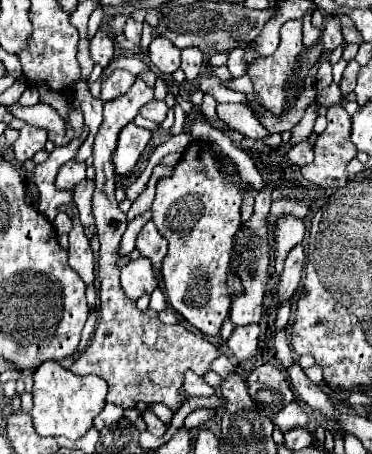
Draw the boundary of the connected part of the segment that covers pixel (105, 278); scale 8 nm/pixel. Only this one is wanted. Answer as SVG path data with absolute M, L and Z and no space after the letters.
M136 79L130 91L114 101L104 103L104 121L94 139L94 167L96 167L96 191L92 199L92 209L96 217L96 233L100 237L100 261L98 261L98 277L100 277L100 313L98 327L92 335L92 343L86 351L74 361L70 371L74 375L98 375L108 383L108 403L114 403L122 409L134 409L138 403L162 403L176 413L186 393L182 391L184 373L190 369L196 375L204 377L210 371L210 363L220 355L220 351L206 341L200 333L188 331L184 325L164 325L158 319L156 311L140 311L130 297L120 287L120 269L118 261L122 259L120 239L126 231L126 215L118 209L118 201L114 199L116 189L116 173L112 165L112 155L118 143L118 133L134 121L140 107L152 99L152 89Z

